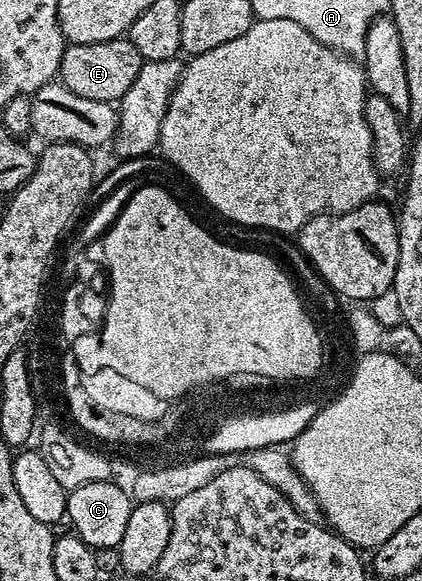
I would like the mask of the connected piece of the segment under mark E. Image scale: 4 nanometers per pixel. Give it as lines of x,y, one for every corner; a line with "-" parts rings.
125,36
103,40
99,44
69,44
63,52
57,78
67,88
67,92
75,92
75,96
83,96
83,100
103,100
117,104
127,88
131,88
135,76
139,76
142,61
135,44
131,44

